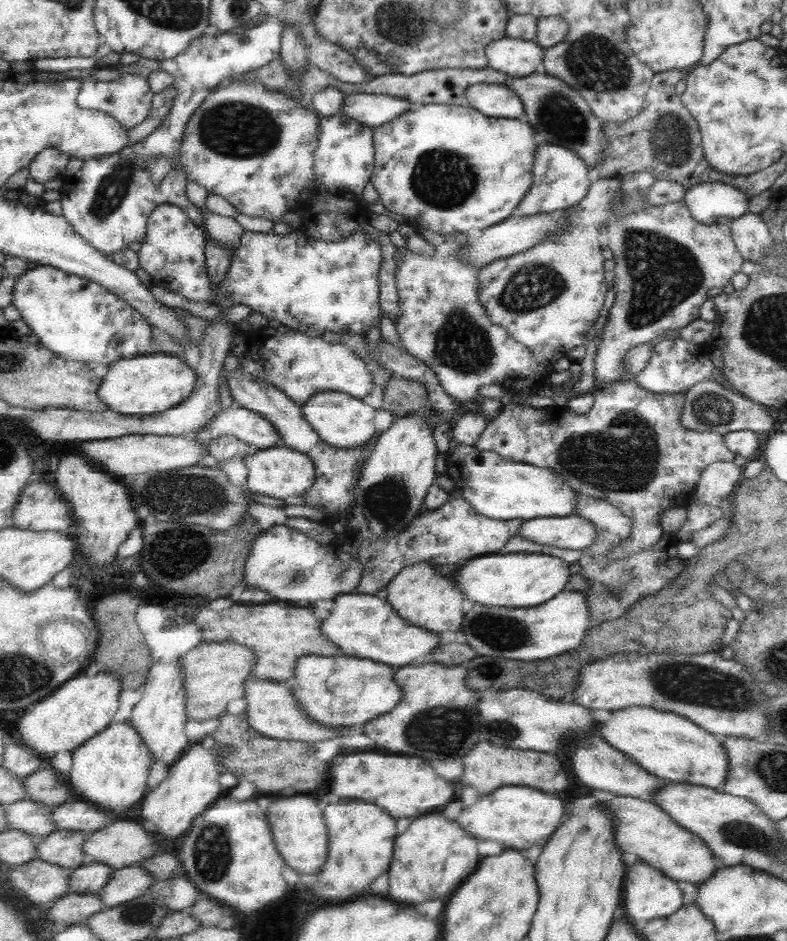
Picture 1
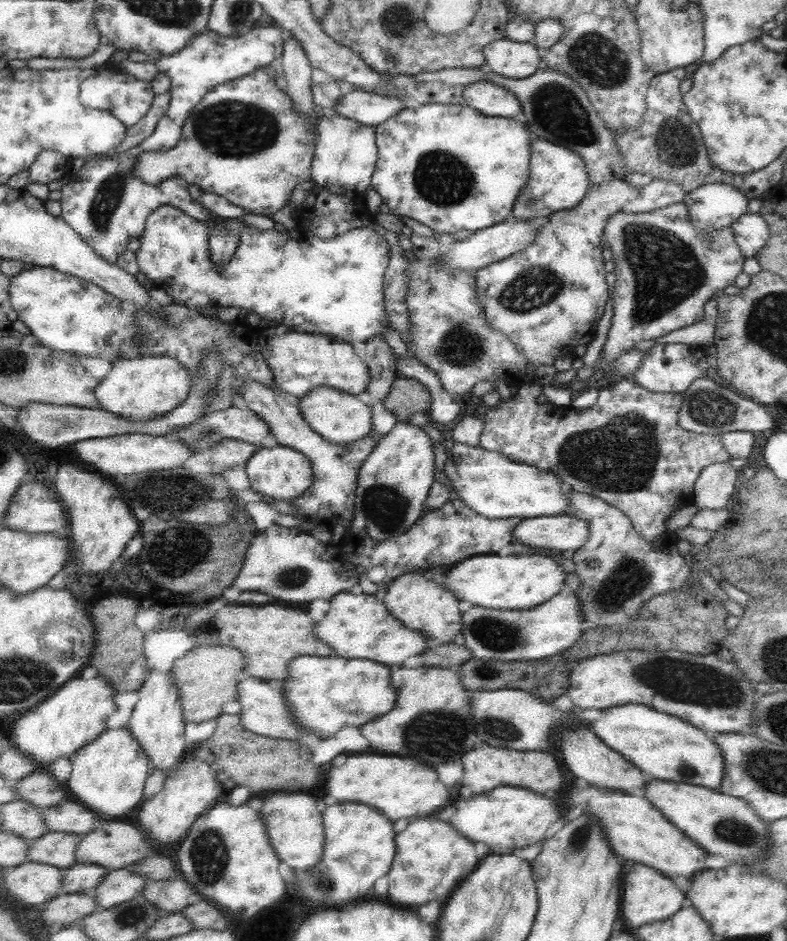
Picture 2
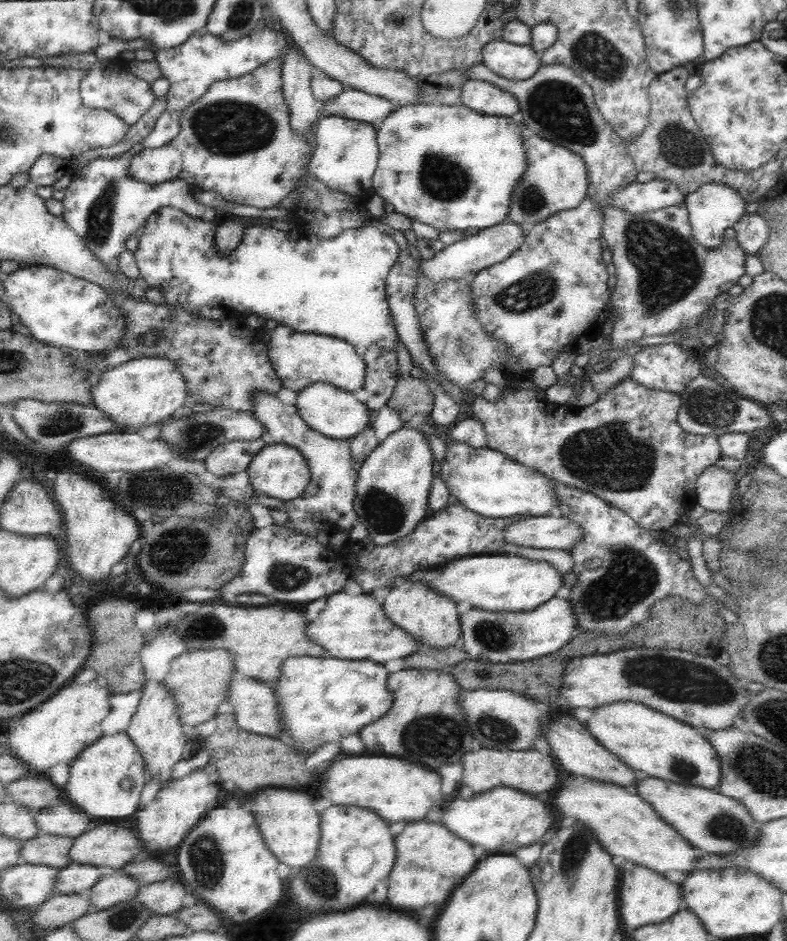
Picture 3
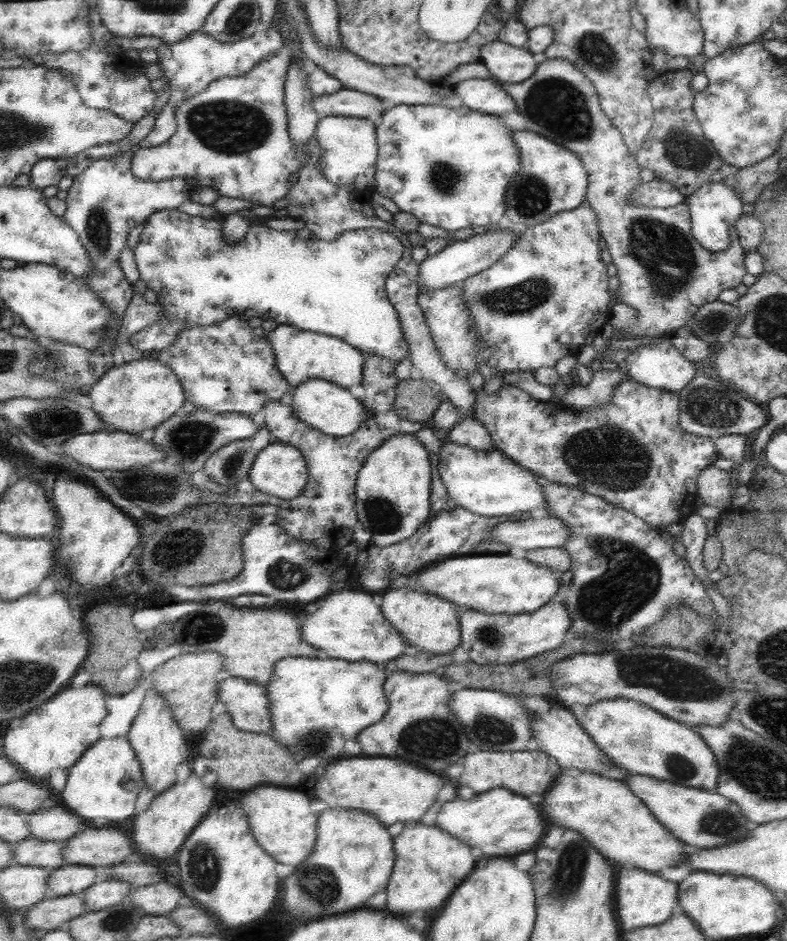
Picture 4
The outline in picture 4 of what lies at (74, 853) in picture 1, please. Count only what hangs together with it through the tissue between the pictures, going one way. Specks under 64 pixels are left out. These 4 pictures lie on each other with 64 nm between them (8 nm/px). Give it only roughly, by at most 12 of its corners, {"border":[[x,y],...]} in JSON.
{"border":[[21,840],[13,848],[15,866],[57,870],[67,842]]}

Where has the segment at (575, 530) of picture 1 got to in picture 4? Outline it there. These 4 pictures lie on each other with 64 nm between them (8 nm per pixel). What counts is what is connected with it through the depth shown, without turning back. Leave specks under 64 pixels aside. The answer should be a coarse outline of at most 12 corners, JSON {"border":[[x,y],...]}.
{"border":[[555,516],[501,522],[495,544],[565,548],[571,530]]}

